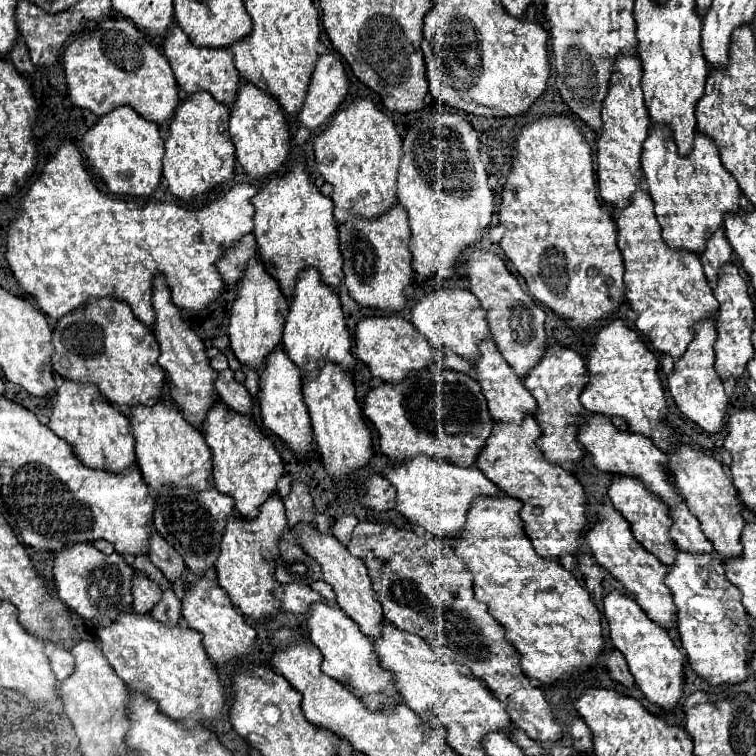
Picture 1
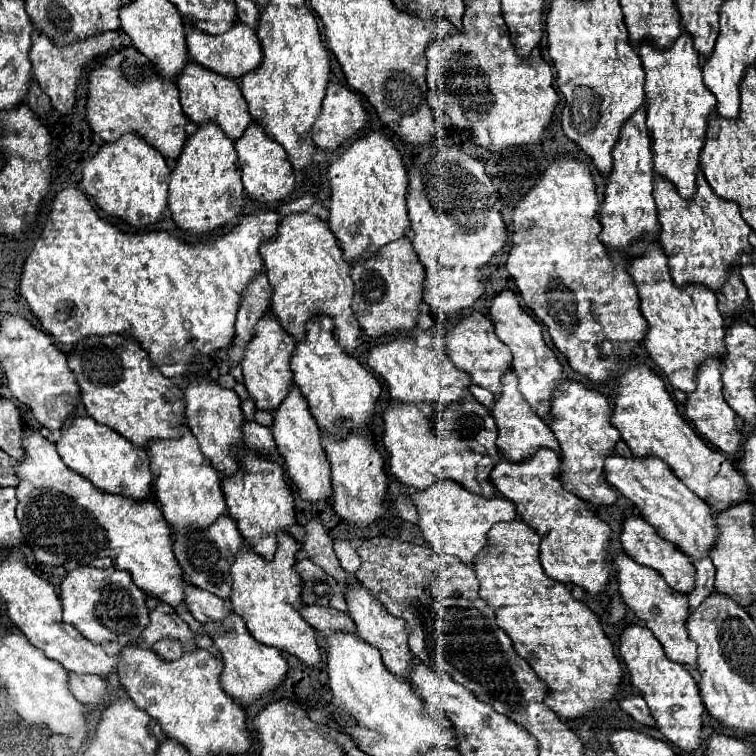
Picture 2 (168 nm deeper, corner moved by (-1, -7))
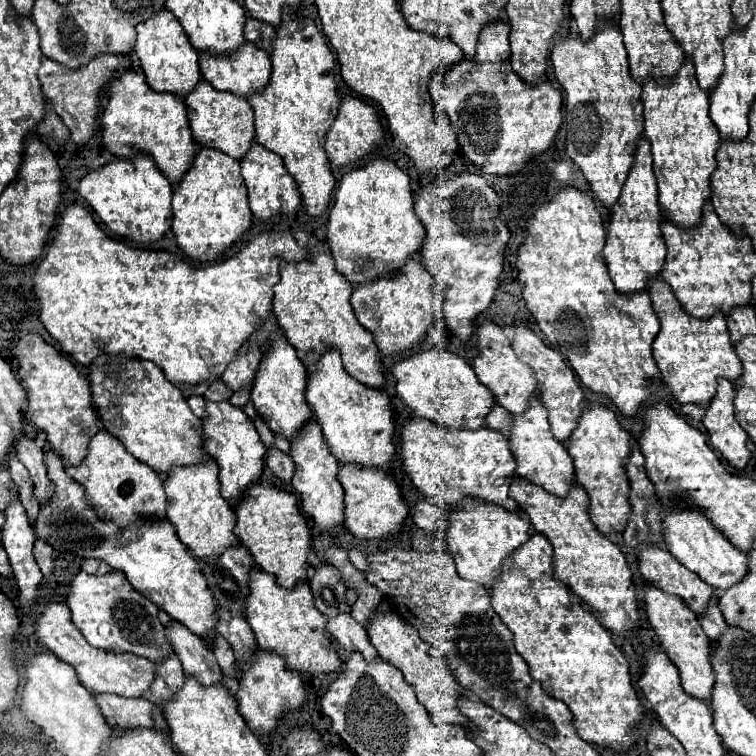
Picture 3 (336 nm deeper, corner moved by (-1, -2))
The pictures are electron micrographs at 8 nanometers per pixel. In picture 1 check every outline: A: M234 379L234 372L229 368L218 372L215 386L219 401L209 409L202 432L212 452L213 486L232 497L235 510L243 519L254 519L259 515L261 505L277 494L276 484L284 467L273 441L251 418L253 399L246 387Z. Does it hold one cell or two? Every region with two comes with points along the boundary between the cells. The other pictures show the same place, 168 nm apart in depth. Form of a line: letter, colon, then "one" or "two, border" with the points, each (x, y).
A: two, border (219, 400), (229, 408), (243, 415), (250, 416)

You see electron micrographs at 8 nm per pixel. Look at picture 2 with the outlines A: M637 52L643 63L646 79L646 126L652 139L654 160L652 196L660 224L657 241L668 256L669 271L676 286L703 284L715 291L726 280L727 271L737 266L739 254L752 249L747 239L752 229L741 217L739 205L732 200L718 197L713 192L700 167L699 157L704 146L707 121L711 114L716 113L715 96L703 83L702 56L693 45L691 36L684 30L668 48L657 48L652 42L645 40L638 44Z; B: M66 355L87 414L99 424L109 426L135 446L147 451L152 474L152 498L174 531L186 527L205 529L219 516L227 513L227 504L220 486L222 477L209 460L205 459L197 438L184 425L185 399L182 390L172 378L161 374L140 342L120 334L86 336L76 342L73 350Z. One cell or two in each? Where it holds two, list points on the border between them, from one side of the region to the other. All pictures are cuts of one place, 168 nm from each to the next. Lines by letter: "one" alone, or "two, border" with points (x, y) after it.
A: two, border (699, 166), (695, 173), (694, 192), (688, 198), (681, 195), (668, 179), (654, 173)
B: two, border (183, 425), (177, 429), (179, 434), (176, 437), (153, 438), (145, 447)

